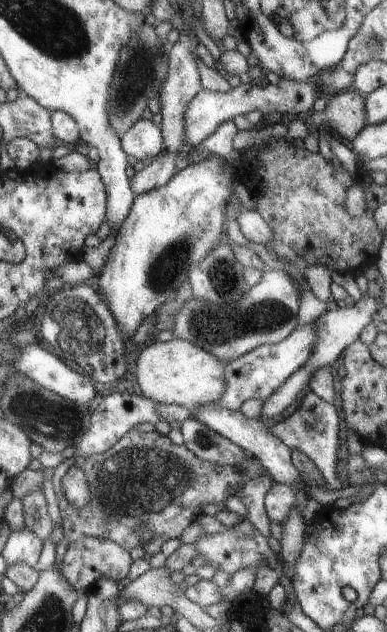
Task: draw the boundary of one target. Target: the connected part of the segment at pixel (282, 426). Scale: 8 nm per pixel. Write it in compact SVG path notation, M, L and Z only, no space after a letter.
M308 392L301 399L301 403L284 419L278 421L267 429L274 437L277 437L285 446L292 447L304 453L306 459L310 459L313 466L321 476L324 487L328 489L344 488L340 479L334 472L336 450L338 449L338 433L340 417L336 414L336 407L327 400L320 399L314 392Z

